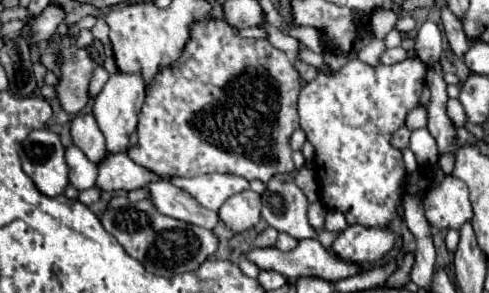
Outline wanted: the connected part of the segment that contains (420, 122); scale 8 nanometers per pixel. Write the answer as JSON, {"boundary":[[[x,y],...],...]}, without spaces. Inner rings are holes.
{"boundary":[[[417,105],[411,115],[409,115],[409,121],[405,123],[409,129],[421,129],[421,127],[427,127],[427,107],[425,105]]]}

